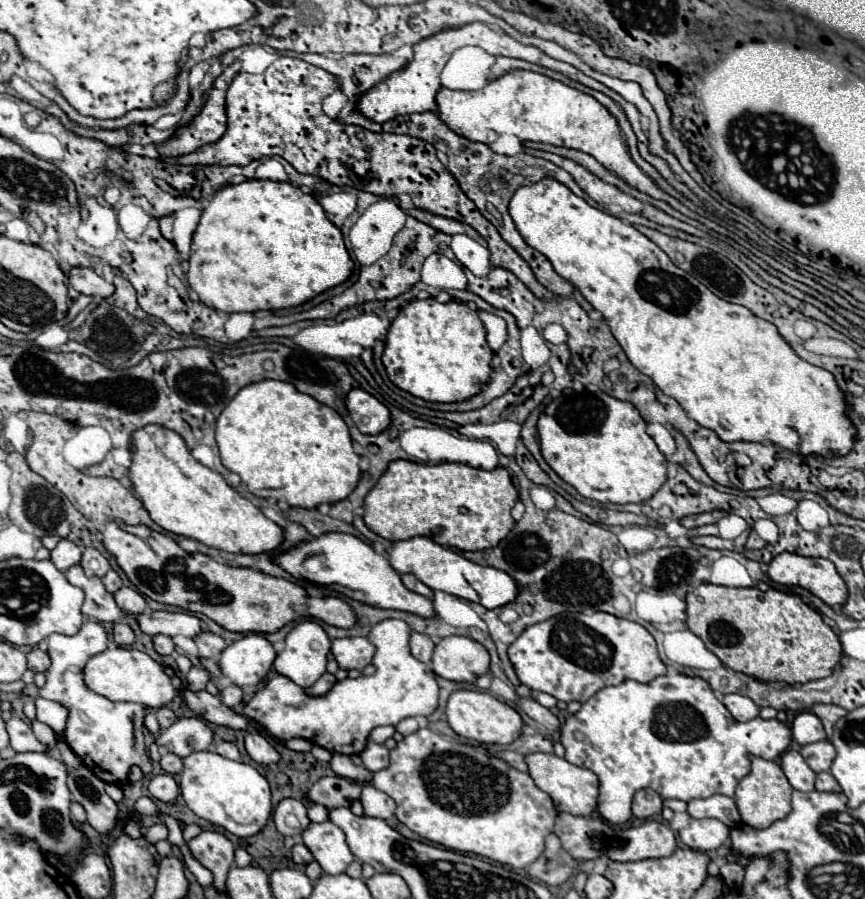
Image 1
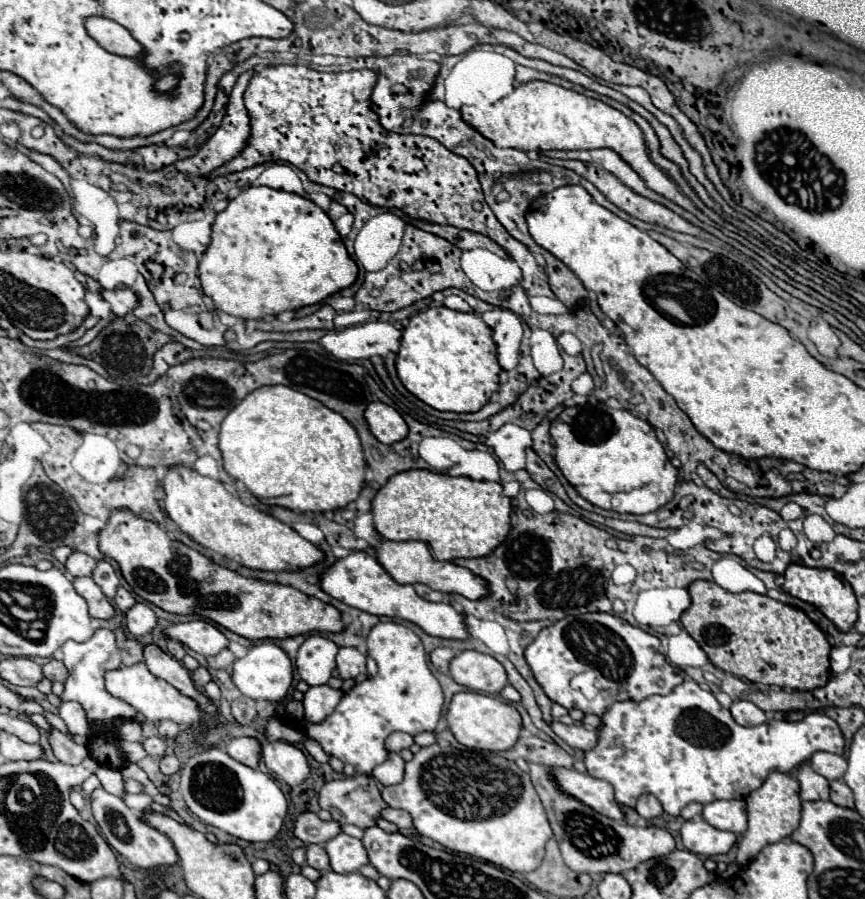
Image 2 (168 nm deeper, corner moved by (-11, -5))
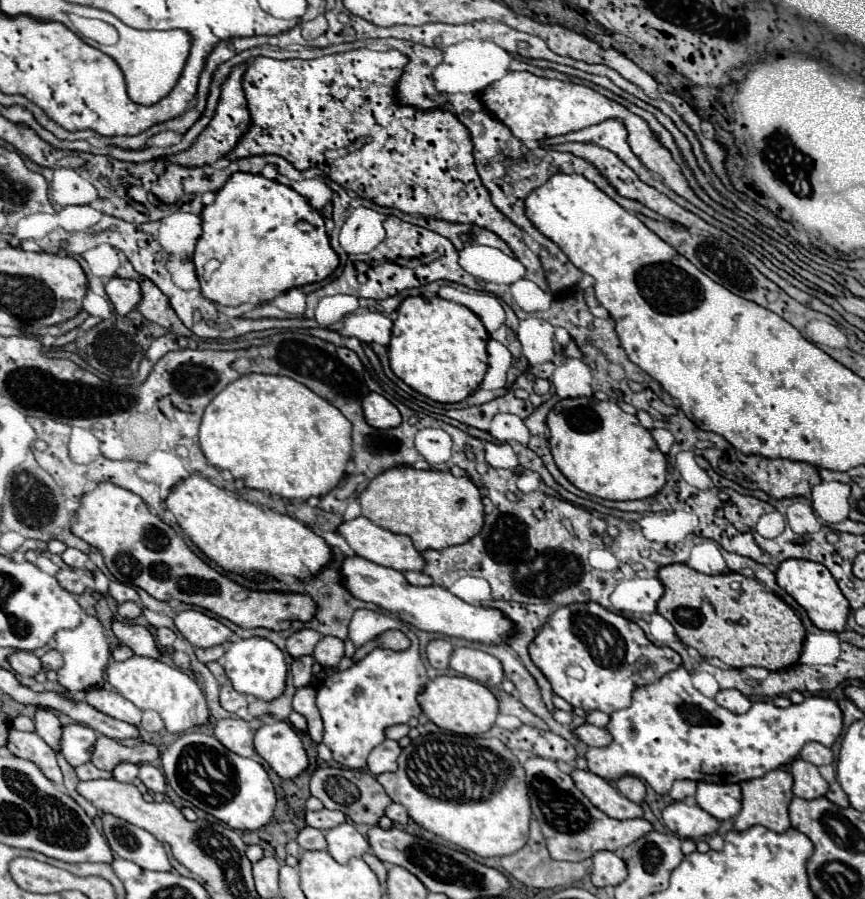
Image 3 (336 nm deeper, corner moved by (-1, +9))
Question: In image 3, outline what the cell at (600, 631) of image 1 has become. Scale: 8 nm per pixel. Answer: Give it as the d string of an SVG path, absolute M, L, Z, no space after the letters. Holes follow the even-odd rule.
M595 602L569 604L555 610L531 642L529 654L551 682L555 694L575 708L601 710L605 714L627 708L637 688L659 682L661 676L681 664L677 652L667 646L655 646L635 622L613 614ZM567 666L585 668L585 680L569 678L565 674Z

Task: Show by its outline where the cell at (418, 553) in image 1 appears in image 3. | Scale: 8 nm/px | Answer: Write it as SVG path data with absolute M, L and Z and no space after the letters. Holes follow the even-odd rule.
M359 516L359 518L353 518L353 520L345 520L343 524L337 526L337 534L341 534L347 540L347 544L355 550L357 556L361 556L365 560L371 560L375 564L389 566L389 568L395 568L399 572L407 572L407 570L421 572L423 566L425 566L423 556L415 550L415 546L413 546L409 536L401 536L401 534L395 534L395 532L389 532L389 530L373 524L365 516Z

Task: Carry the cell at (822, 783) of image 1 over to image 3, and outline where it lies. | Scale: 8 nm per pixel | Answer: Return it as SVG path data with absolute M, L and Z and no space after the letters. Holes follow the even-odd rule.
M833 782L833 784L829 786L829 792L825 794L825 798L831 800L833 804L841 806L841 808L849 808L849 798L847 798L847 794L843 792L843 788L841 788L839 782Z

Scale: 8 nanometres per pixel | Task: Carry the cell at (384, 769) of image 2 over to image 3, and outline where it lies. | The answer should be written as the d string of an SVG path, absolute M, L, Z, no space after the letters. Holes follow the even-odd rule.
M395 740L381 742L367 760L367 768L371 774L383 774L383 772L395 772L397 770L397 758L401 754L401 746Z

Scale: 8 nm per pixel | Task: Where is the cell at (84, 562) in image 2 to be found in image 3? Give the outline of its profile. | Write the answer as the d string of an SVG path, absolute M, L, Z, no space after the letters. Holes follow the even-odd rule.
M67 548L63 554L61 554L63 562L69 564L71 568L77 568L77 570L83 570L89 566L89 556L83 554L81 550L75 550L75 548Z

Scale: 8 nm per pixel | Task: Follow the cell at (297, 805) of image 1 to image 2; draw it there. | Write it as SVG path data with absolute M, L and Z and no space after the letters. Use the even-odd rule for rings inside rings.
M301 812L295 820L295 830L293 832L305 844L323 844L323 842L335 838L341 832L341 828L335 820L323 822L313 812Z

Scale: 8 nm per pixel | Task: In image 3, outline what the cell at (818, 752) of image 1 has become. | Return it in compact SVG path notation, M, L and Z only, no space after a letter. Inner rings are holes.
M809 742L809 744L805 744L799 756L801 756L803 760L815 764L815 766L825 766L825 764L831 764L831 762L833 762L833 752L831 752L827 746L819 744L819 742Z

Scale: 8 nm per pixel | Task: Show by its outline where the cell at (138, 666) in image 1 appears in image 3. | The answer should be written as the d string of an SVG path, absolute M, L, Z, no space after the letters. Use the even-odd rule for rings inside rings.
M133 656L123 662L111 662L107 666L107 682L137 708L155 710L163 718L165 728L171 734L181 734L209 722L209 708L199 684L179 668L169 666L161 660Z

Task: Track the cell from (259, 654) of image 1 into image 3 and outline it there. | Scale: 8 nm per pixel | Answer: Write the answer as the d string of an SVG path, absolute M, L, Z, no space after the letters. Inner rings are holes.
M249 638L249 640L237 640L229 646L225 652L225 674L229 676L233 688L241 694L251 694L259 700L275 700L285 690L285 678L287 678L288 666L285 664L283 652L265 638Z

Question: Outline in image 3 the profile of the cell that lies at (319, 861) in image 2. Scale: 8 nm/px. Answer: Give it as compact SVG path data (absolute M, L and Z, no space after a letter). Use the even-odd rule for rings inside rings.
M303 828L297 836L297 842L303 850L325 850L327 842L325 842L325 832L317 830L317 828Z

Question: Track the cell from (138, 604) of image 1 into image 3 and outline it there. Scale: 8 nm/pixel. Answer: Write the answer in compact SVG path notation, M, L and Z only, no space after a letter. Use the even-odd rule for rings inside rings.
M123 602L123 604L119 604L117 614L119 614L123 620L135 620L137 616L141 616L141 606L135 604L135 602Z

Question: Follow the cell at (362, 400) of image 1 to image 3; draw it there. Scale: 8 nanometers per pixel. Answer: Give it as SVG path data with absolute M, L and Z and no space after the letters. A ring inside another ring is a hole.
M369 394L363 398L365 420L373 428L397 428L401 424L399 410L381 394Z

